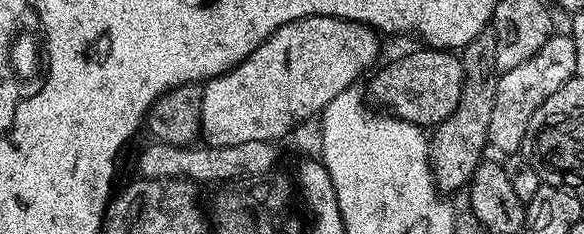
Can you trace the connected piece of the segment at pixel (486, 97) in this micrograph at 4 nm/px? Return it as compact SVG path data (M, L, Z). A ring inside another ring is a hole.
M491 27L479 31L479 35L475 35L475 39L471 39L471 43L467 43L464 49L460 50L459 56L463 67L463 95L459 97L455 111L447 119L443 119L441 125L432 130L429 141L429 163L433 167L433 182L436 183L438 190L445 195L453 195L458 189L466 188L473 180L473 172L477 170L478 165L486 156L491 107L495 107L495 91L499 76L495 59L495 31Z

